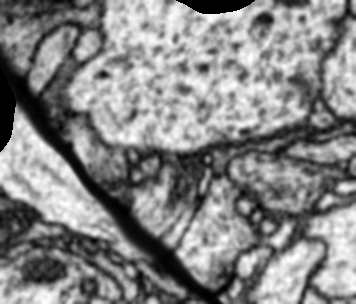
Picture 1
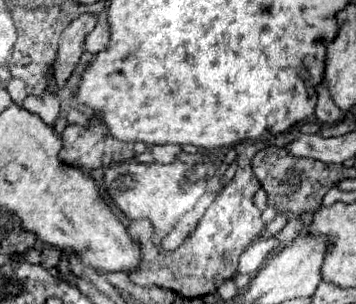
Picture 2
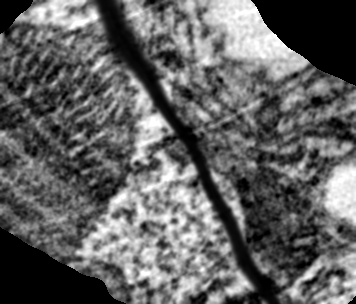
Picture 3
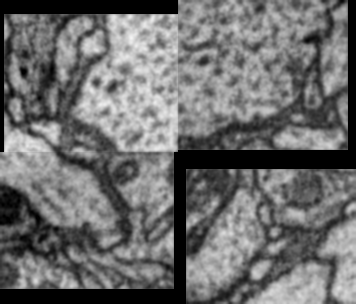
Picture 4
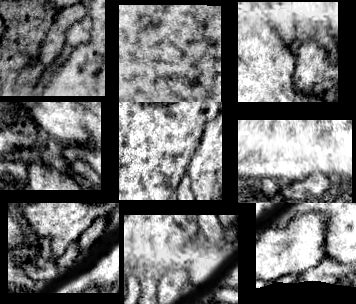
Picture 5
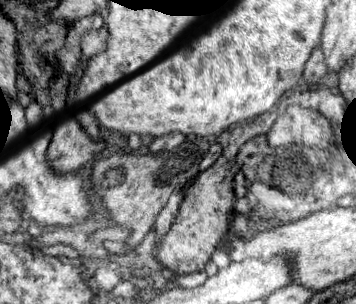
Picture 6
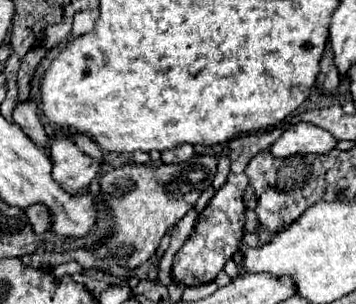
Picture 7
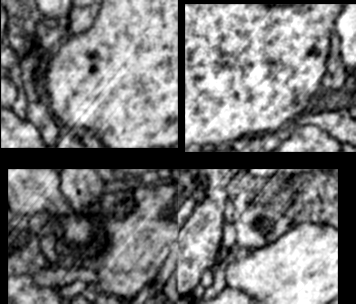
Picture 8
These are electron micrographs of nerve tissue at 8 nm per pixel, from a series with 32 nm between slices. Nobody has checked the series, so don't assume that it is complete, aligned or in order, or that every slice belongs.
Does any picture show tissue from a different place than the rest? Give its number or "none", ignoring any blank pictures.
3

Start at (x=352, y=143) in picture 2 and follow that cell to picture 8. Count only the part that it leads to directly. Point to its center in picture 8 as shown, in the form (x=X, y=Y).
(x=309, y=143)

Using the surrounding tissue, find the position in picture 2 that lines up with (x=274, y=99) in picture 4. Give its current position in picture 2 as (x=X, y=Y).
(x=286, y=110)

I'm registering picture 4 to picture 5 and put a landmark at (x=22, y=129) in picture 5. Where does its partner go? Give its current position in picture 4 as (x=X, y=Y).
(x=23, y=219)

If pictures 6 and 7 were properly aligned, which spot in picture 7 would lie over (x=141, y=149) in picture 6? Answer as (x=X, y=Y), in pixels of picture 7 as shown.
(x=148, y=161)

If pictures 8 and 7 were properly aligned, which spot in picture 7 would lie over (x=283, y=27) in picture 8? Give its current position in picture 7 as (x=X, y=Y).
(x=277, y=21)

